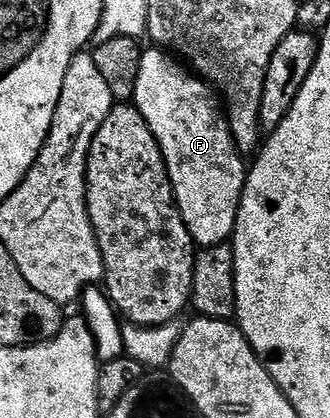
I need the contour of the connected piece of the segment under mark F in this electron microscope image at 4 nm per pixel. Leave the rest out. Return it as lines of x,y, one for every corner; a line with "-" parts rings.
150,46
142,54
140,75
136,78
132,103
148,122
160,146
168,170
168,178
172,182
172,190
180,210
180,218
184,218
184,226
188,226
188,234
192,234
195,245
203,249
227,243
234,235
242,191
246,189
248,164
247,161
242,161
245,160
243,153
239,152
234,144
230,122
224,115
223,105
214,89
201,76
191,71
185,63
175,59
169,51

